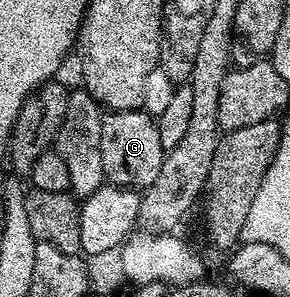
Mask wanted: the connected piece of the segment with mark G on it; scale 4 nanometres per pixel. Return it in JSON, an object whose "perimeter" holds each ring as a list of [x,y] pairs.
{"perimeter":[[[142,108],[112,110],[102,115],[100,160],[104,160],[106,182],[127,188],[145,188],[160,176],[164,151],[157,121]]]}

